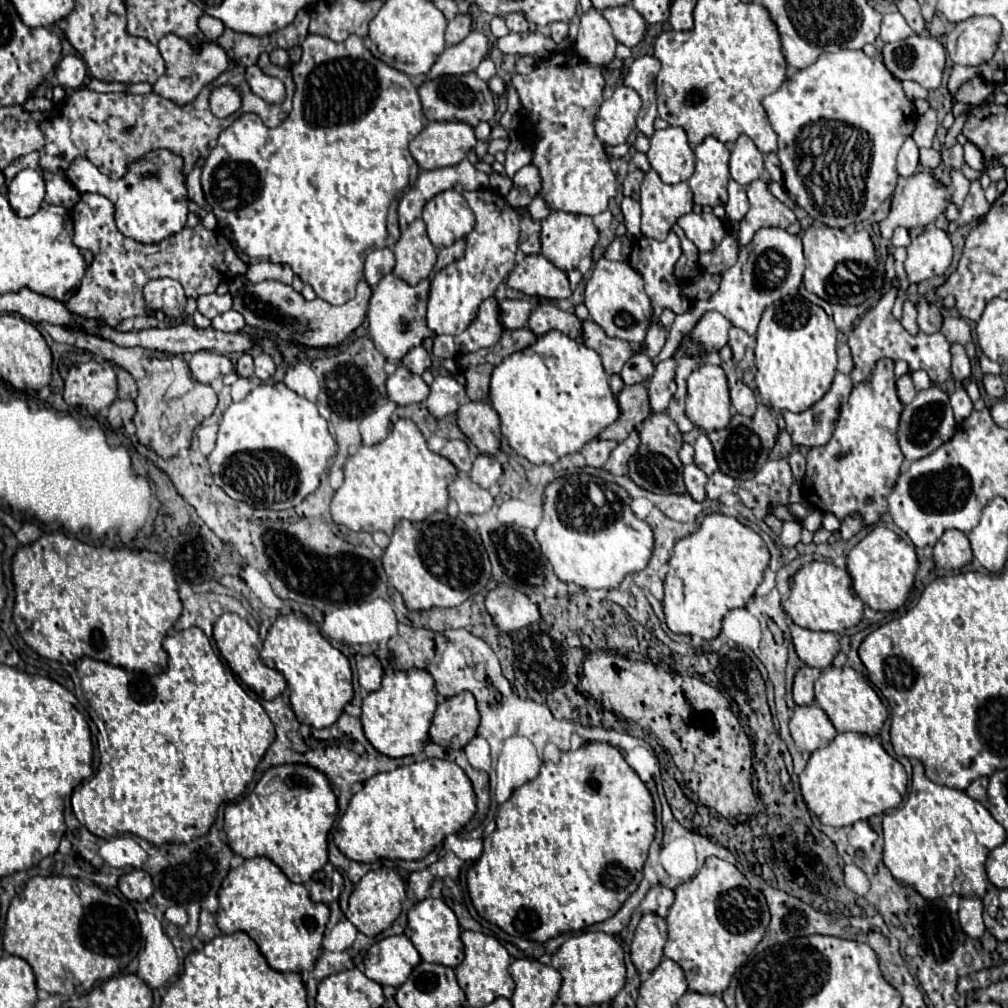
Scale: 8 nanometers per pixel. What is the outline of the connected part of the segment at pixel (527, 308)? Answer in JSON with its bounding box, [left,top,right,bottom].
[499,299,535,329]

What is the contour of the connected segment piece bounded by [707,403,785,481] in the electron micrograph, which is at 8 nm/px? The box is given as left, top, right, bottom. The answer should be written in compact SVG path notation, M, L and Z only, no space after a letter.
M761 403L753 417L733 415L731 423L725 429L707 433L711 443L713 443L713 447L715 447L719 469L725 475L731 475L737 481L753 479L753 475L757 475L757 471L769 459L769 453L771 453L771 449L773 449L773 445L777 441L777 433L781 431L781 425L785 425L783 415L779 411L775 411L775 409L771 409L769 405Z

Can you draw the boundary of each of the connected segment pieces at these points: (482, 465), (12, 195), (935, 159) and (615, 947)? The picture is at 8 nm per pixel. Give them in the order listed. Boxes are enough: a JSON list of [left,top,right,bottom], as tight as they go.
[[469,455,501,489],[7,169,45,217],[921,149,941,169],[551,931,625,1005]]

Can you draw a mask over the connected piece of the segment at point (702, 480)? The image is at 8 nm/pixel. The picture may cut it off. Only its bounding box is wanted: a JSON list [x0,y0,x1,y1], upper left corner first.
[683,465,709,501]

